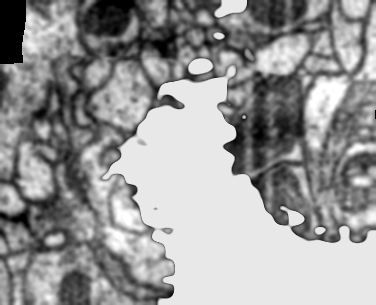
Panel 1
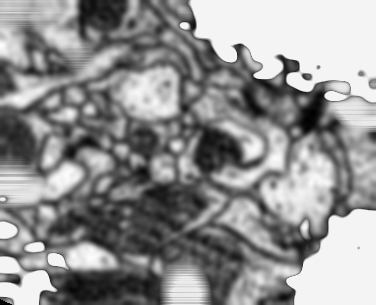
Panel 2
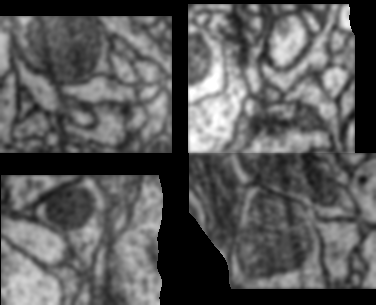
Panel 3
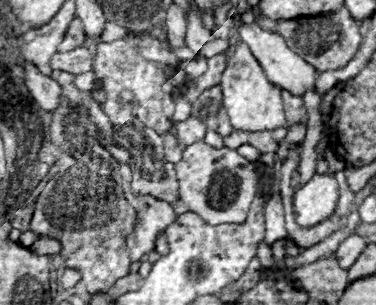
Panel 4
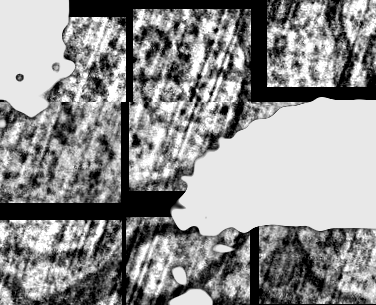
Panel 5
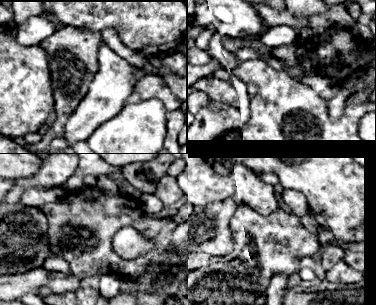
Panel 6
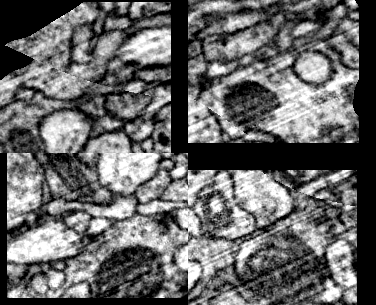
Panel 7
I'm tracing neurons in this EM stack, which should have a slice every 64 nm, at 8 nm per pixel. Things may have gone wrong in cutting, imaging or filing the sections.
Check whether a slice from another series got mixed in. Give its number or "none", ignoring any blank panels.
5

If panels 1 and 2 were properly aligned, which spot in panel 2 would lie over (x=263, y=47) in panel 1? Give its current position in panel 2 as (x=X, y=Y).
(x=54, y=161)

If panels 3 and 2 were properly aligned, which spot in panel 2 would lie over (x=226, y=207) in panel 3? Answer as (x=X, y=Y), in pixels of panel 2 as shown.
(x=155, y=289)

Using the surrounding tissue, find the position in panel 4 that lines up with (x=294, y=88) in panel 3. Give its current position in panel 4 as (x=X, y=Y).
(x=311, y=244)

